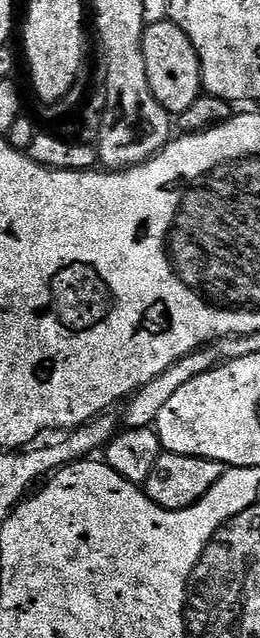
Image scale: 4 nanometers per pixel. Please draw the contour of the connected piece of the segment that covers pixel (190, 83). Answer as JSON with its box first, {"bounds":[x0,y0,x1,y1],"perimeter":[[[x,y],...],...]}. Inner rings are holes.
{"bounds":[143,21,203,117],"perimeter":[[[172,21],[151,23],[145,28],[143,37],[143,61],[147,65],[147,81],[155,101],[168,109],[170,116],[178,117],[203,94],[201,62],[193,48],[193,42]]]}

